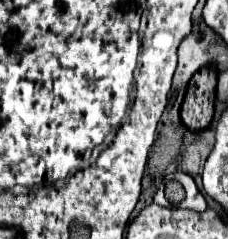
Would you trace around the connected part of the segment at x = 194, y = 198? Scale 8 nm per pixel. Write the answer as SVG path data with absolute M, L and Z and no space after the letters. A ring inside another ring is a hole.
M176 172L176 174L170 174L168 178L180 182L184 186L184 190L186 190L186 198L178 204L180 208L188 208L188 210L196 210L196 212L204 212L206 210L206 200L204 200L204 196L200 194L200 190L196 188L194 180L188 174Z

